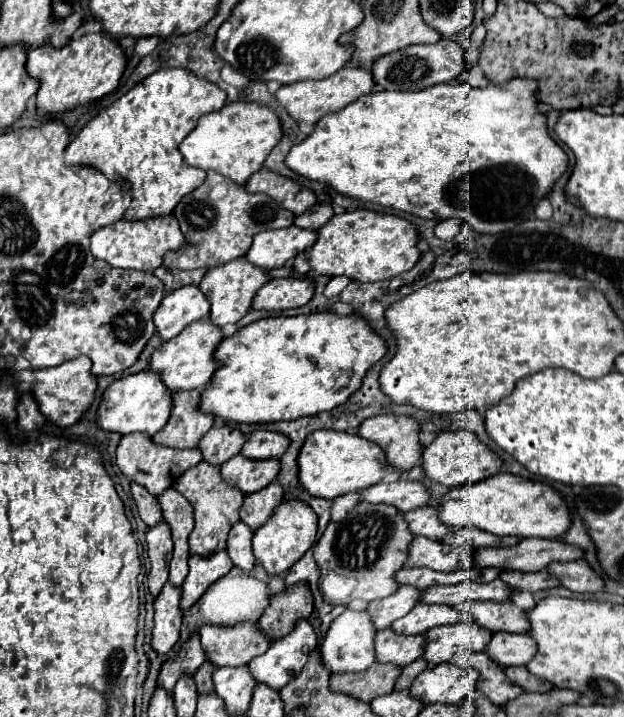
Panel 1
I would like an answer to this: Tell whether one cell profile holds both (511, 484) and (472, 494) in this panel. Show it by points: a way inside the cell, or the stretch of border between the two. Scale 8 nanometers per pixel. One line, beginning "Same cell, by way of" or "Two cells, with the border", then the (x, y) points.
Same cell, by way of (492, 487)

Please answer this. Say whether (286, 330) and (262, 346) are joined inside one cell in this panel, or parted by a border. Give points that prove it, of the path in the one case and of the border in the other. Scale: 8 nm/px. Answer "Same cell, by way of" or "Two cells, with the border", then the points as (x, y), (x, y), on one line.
Same cell, by way of (276, 342)

